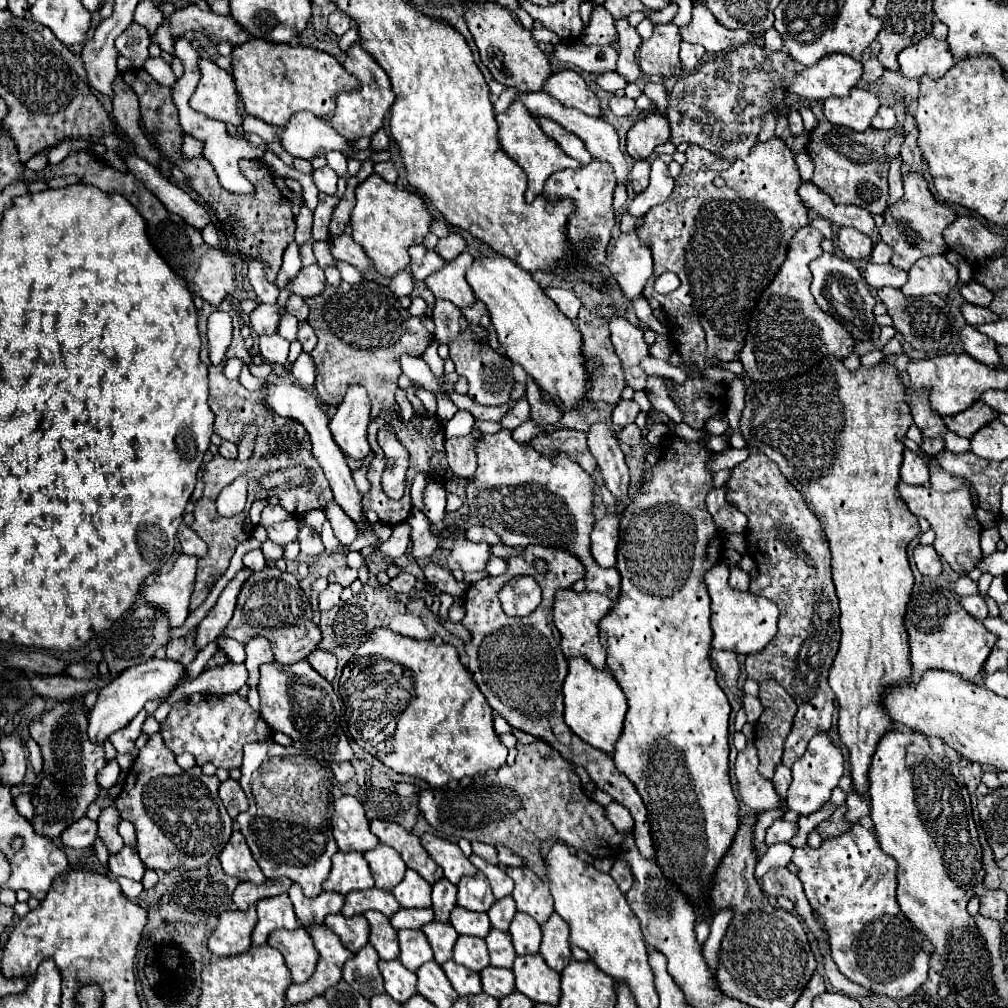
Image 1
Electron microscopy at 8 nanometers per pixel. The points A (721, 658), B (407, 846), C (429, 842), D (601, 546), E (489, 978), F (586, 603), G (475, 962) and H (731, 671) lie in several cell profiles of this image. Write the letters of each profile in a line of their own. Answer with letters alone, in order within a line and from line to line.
A H
B
C
D
E
F
G

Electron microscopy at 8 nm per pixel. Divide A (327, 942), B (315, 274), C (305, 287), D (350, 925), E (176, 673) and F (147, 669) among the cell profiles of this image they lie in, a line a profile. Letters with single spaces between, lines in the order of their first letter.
A
B C
D
E F

